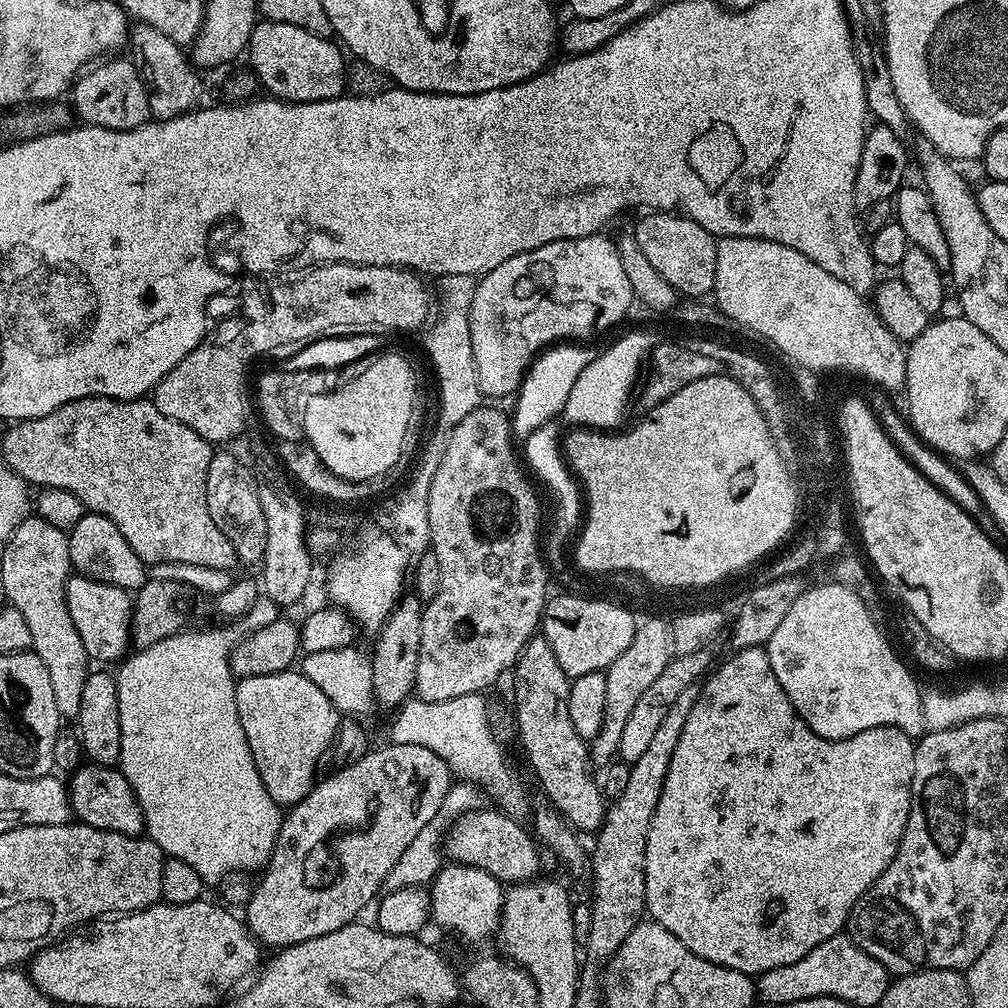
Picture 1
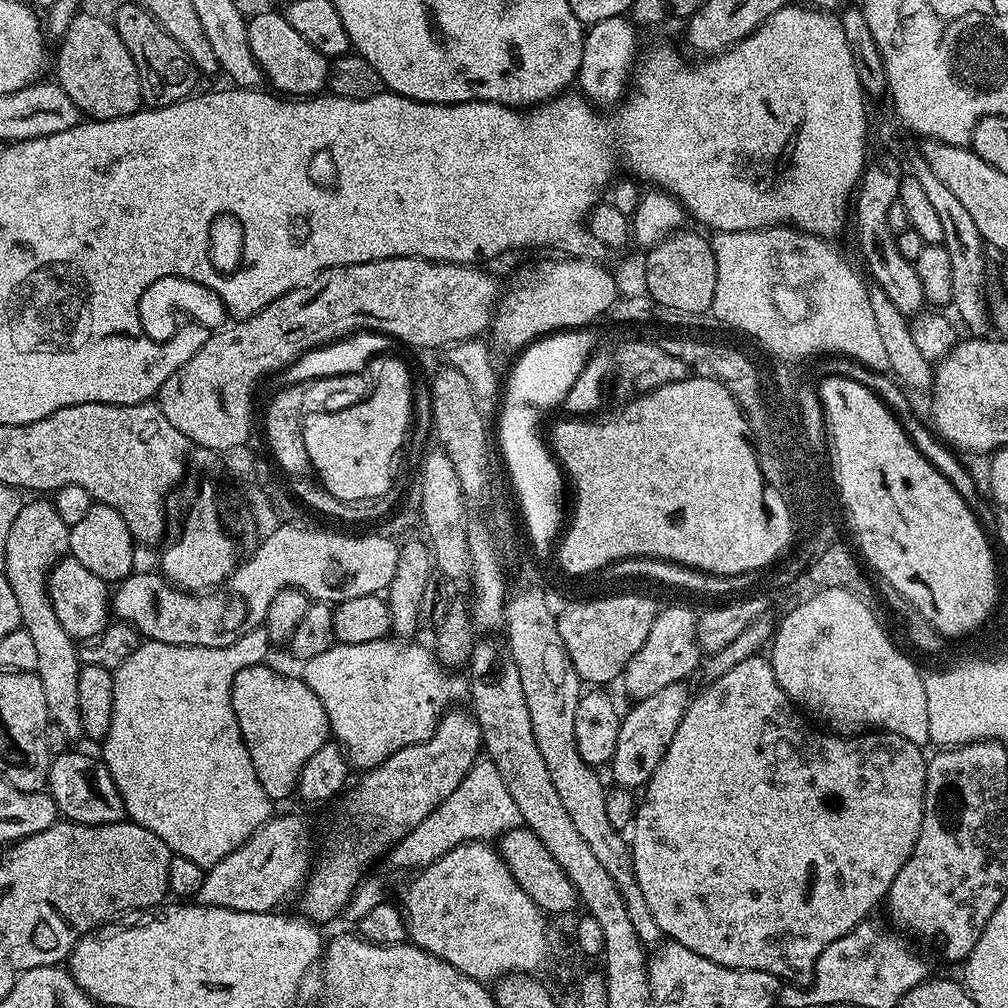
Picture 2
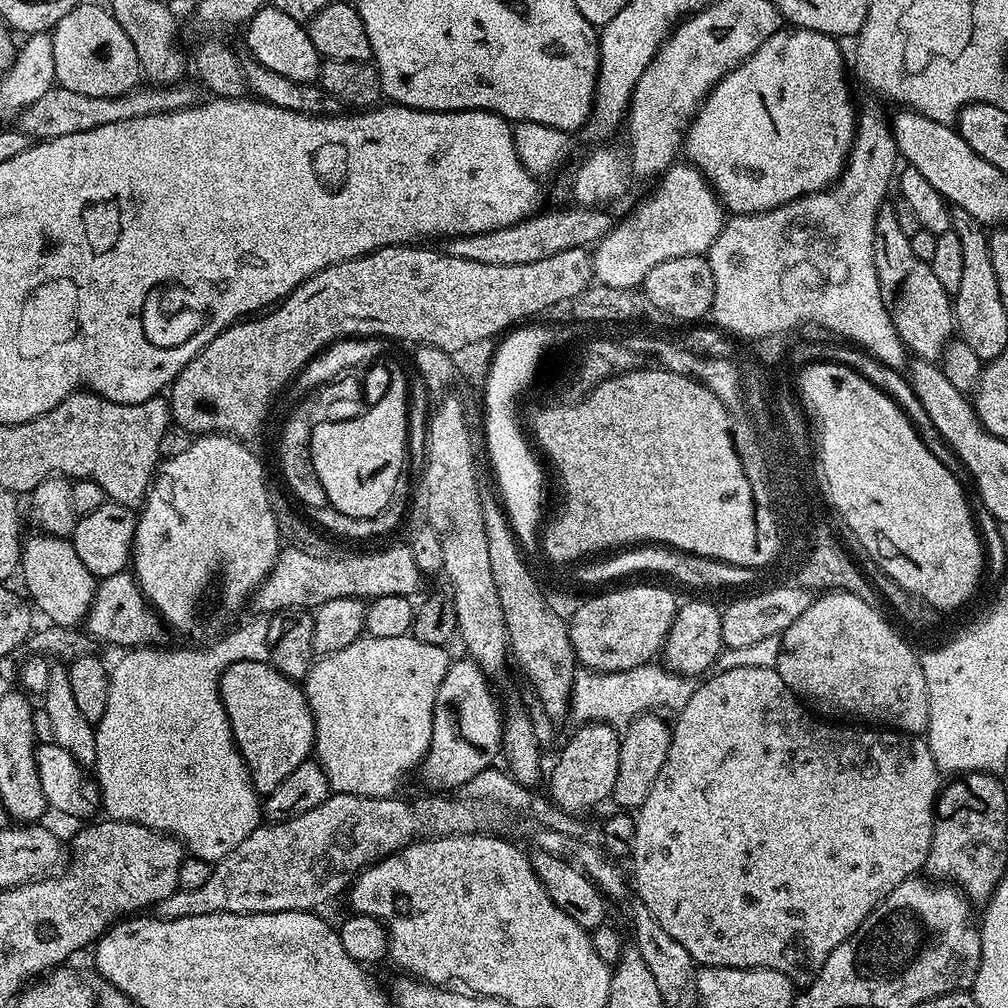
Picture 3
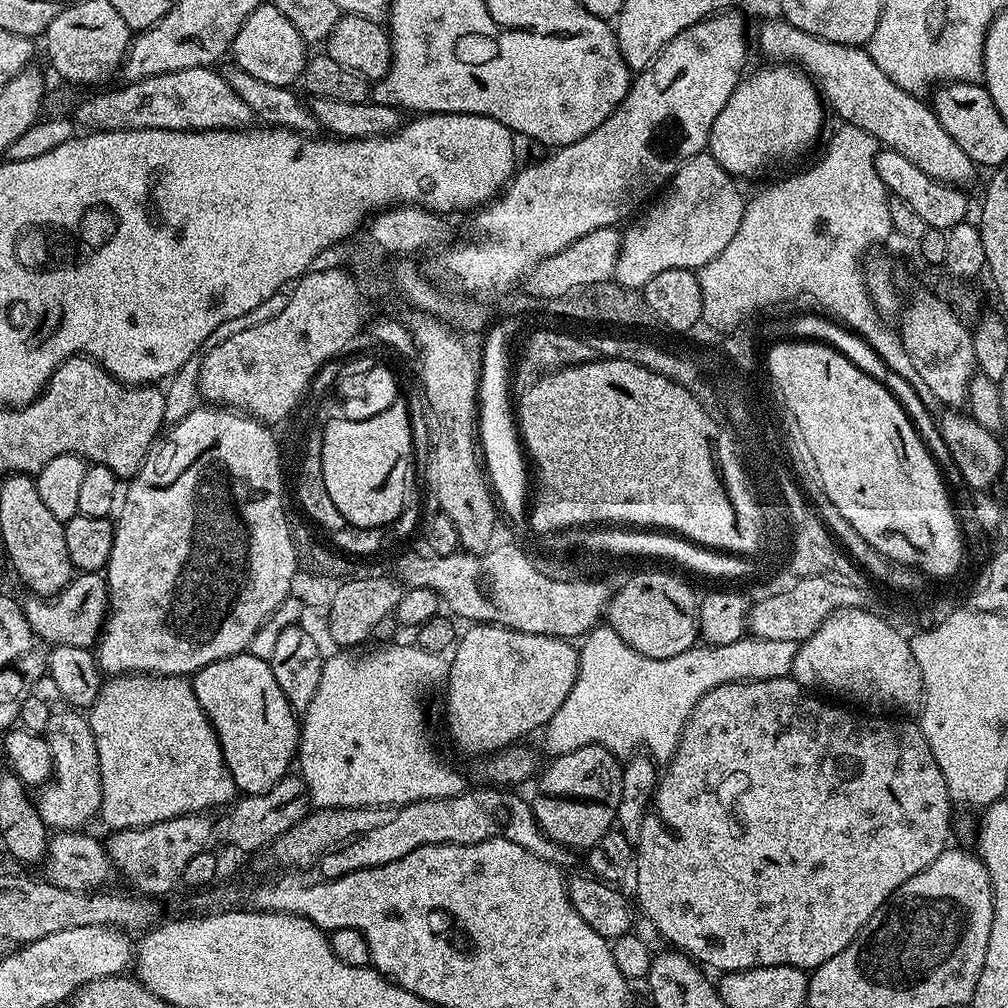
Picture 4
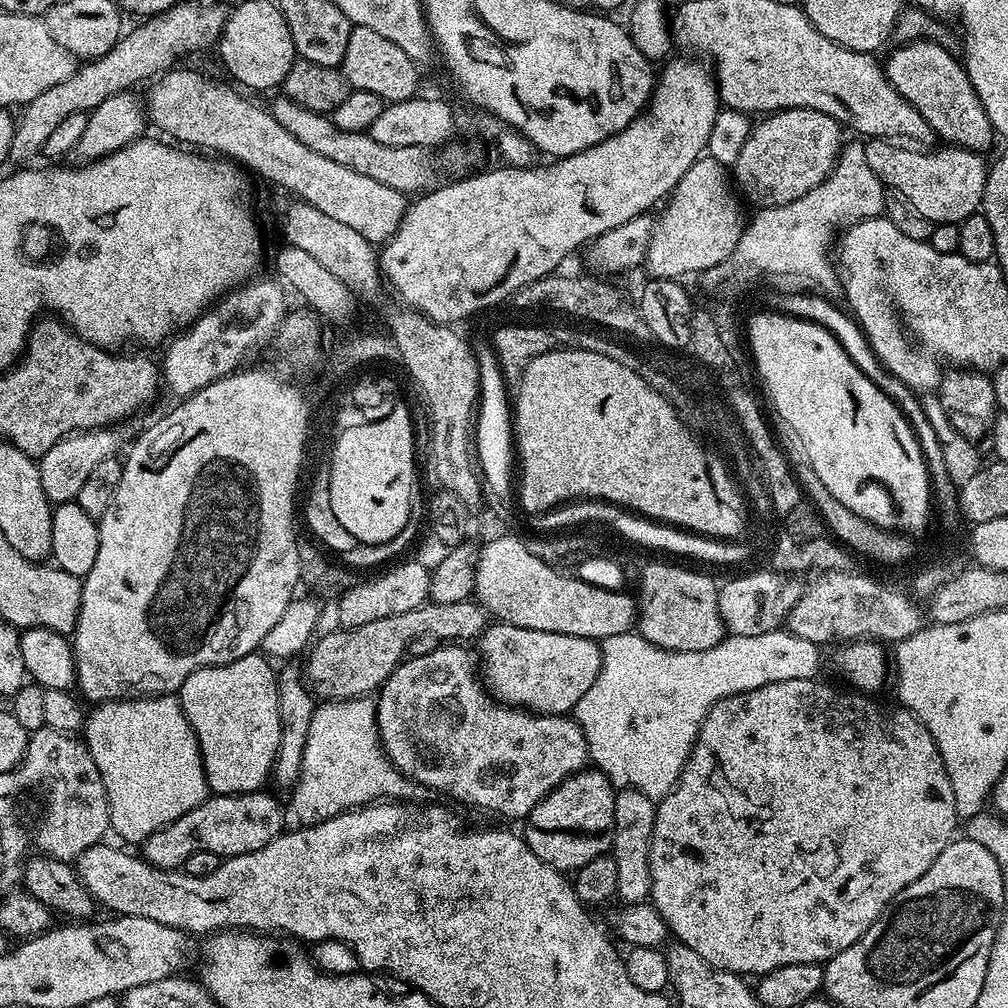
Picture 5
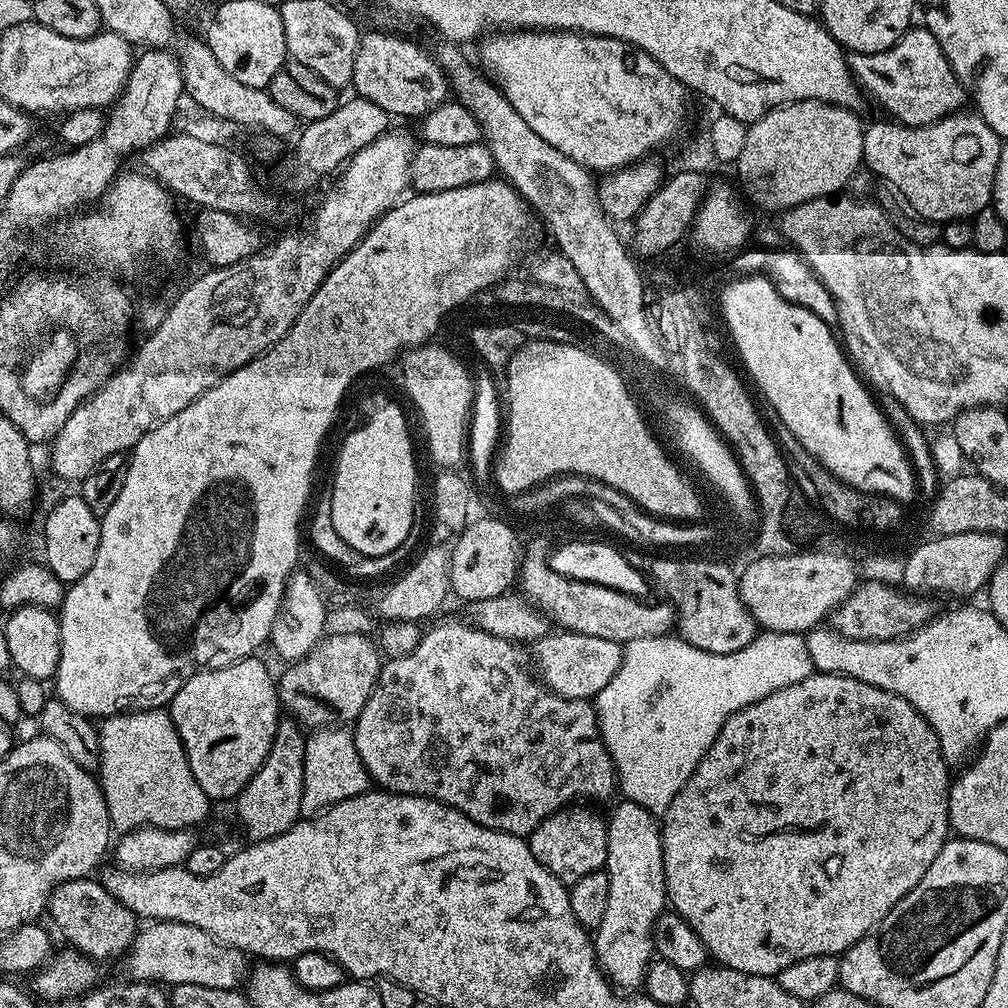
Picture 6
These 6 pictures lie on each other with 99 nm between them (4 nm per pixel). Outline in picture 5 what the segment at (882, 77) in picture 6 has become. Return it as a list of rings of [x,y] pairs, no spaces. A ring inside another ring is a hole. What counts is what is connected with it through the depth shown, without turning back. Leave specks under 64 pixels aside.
[[[929,38],[909,40],[901,43],[883,61],[884,73],[888,81],[926,118],[933,133],[941,136],[941,141],[958,148],[968,148],[972,152],[987,153],[994,133],[990,118],[986,118],[986,110],[970,82],[968,72],[959,59],[956,60],[940,44]]]

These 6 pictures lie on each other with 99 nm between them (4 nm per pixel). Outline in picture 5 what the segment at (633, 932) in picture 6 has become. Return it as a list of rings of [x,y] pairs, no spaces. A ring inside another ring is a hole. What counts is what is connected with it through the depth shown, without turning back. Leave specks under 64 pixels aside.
[[[621,788],[616,793],[614,802],[614,822],[610,840],[610,854],[614,858],[614,866],[618,866],[618,886],[616,896],[624,904],[639,904],[649,899],[652,883],[650,882],[650,842],[654,834],[654,818],[656,817],[656,804],[646,794],[642,794],[636,788]]]

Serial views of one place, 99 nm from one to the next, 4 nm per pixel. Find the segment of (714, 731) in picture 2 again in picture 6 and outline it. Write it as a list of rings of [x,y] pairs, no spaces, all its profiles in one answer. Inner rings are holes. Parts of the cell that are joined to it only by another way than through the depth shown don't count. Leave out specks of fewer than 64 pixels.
[[[813,671],[811,676],[802,678],[802,682],[794,682],[782,690],[774,690],[774,694],[734,713],[722,726],[718,738],[714,738],[710,750],[706,750],[706,754],[698,762],[694,774],[690,774],[686,786],[682,786],[682,790],[678,790],[674,802],[670,802],[668,811],[663,813],[660,845],[664,848],[664,881],[668,887],[667,903],[670,905],[671,911],[677,912],[688,923],[690,930],[694,930],[694,934],[698,934],[698,938],[702,938],[709,957],[717,965],[733,968],[748,976],[774,978],[782,970],[786,970],[786,966],[794,966],[794,962],[802,962],[802,958],[814,958],[818,954],[839,957],[848,949],[853,948],[867,932],[876,929],[882,922],[882,918],[886,918],[886,914],[890,914],[890,910],[894,910],[894,906],[898,906],[898,902],[903,896],[910,894],[910,890],[914,890],[914,886],[918,886],[918,882],[922,882],[922,874],[926,874],[926,870],[930,870],[930,862],[934,862],[934,858],[938,858],[938,850],[942,850],[944,841],[950,836],[948,822],[950,775],[948,776],[948,772],[950,772],[950,766],[944,761],[939,738],[926,722],[926,718],[922,718],[922,714],[918,714],[918,710],[914,710],[914,706],[910,706],[910,702],[906,702],[906,698],[902,698],[898,694],[890,694],[878,686],[870,686],[866,682],[855,680],[849,676],[842,676],[835,672]]]

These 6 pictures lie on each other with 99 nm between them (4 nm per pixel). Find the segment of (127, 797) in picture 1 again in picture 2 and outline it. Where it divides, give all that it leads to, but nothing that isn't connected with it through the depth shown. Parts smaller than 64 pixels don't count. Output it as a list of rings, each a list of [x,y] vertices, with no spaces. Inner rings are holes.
[[[67,750],[59,754],[53,755],[52,764],[48,767],[48,782],[46,790],[54,798],[54,802],[58,806],[60,816],[65,821],[73,824],[119,824],[125,819],[126,813],[124,811],[124,803],[122,802],[122,794],[118,792],[118,786],[114,786],[114,778],[110,778],[110,770],[104,765],[103,759],[97,758],[96,760],[92,756],[87,756],[84,752],[74,752],[74,750]]]

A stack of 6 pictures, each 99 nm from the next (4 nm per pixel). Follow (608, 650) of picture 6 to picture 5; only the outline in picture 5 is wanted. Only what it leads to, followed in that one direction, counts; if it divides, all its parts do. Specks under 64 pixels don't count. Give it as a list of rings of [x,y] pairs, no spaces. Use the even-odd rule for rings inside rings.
[[[492,622],[478,637],[482,680],[489,693],[500,703],[545,716],[563,716],[594,686],[602,664],[600,644],[595,640],[546,630]]]

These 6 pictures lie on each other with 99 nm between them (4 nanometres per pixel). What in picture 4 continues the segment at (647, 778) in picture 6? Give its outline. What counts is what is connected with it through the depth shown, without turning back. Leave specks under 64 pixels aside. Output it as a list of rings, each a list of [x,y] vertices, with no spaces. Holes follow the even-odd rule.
[[[597,626],[583,637],[579,645],[580,665],[574,690],[558,706],[554,718],[544,725],[542,735],[548,747],[549,757],[555,758],[578,750],[582,746],[597,744],[610,750],[617,758],[628,758],[643,750],[657,762],[667,762],[676,753],[682,730],[698,702],[710,690],[723,684],[739,684],[745,680],[769,680],[779,676],[788,676],[796,657],[798,645],[794,642],[774,642],[745,638],[730,642],[730,646],[714,644],[711,646],[693,646],[674,658],[646,658],[638,654],[610,626]]]

